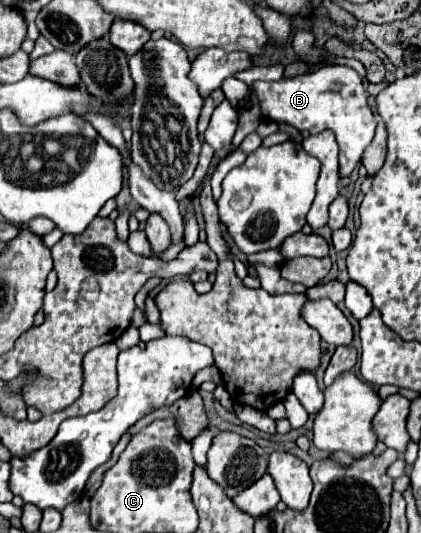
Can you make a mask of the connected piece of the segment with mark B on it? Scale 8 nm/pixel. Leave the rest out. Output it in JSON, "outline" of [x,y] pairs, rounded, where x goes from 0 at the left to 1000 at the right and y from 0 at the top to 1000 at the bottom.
{"outline":[[[777,118],[696,148],[663,148],[648,156],[610,152],[601,159],[601,171],[615,182],[620,212],[629,223],[686,231],[710,246],[734,246],[739,253],[753,253],[772,242],[791,246],[810,287],[805,291],[810,332],[829,332],[838,317],[857,306],[857,291],[891,253],[895,227],[872,197],[867,163],[848,133],[819,122]]]}

